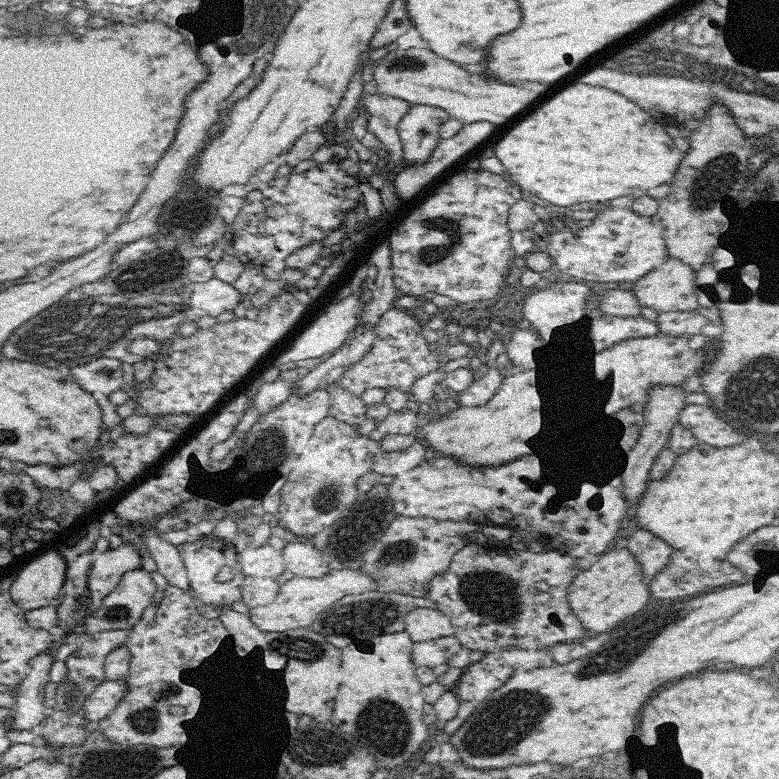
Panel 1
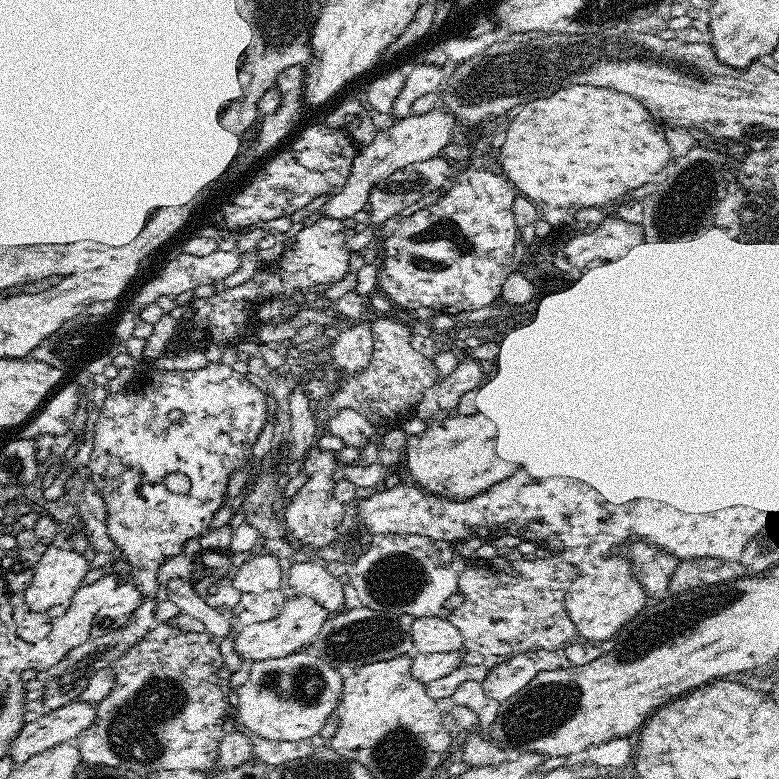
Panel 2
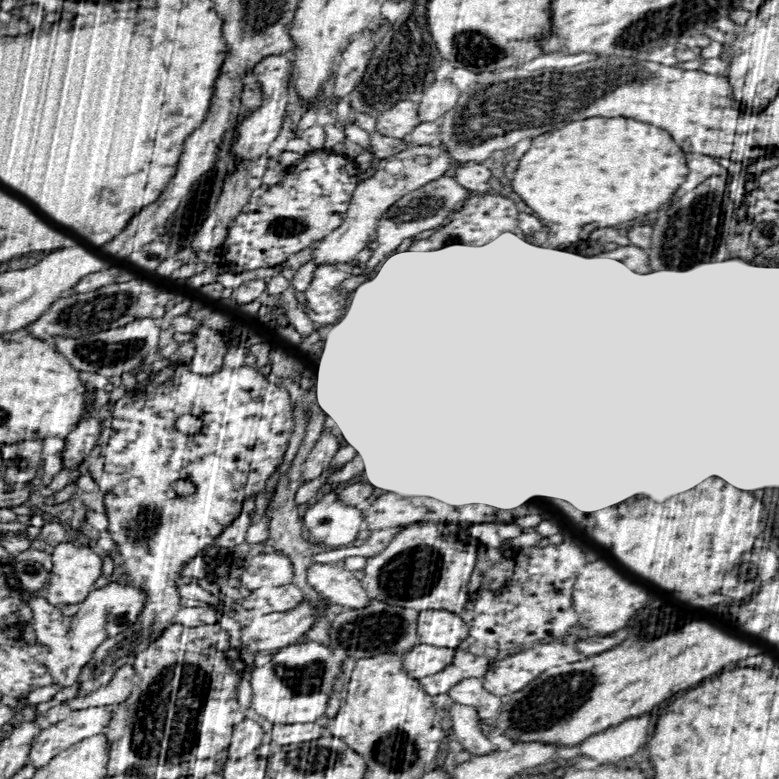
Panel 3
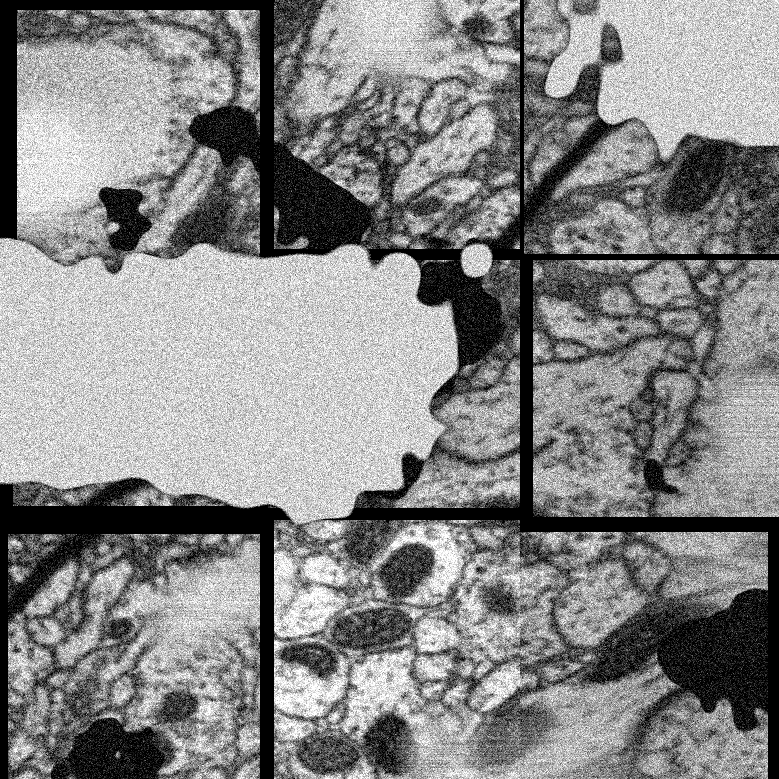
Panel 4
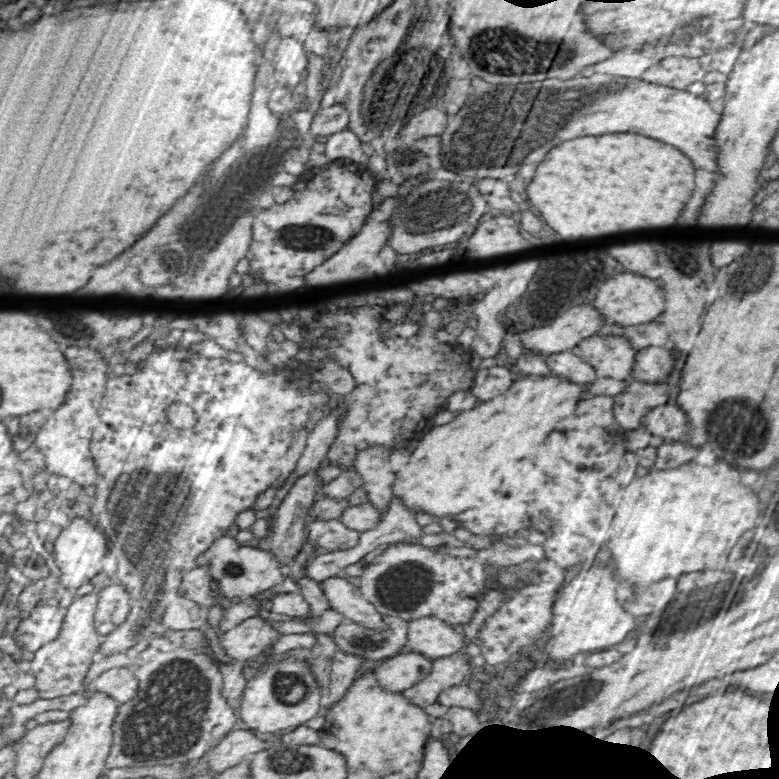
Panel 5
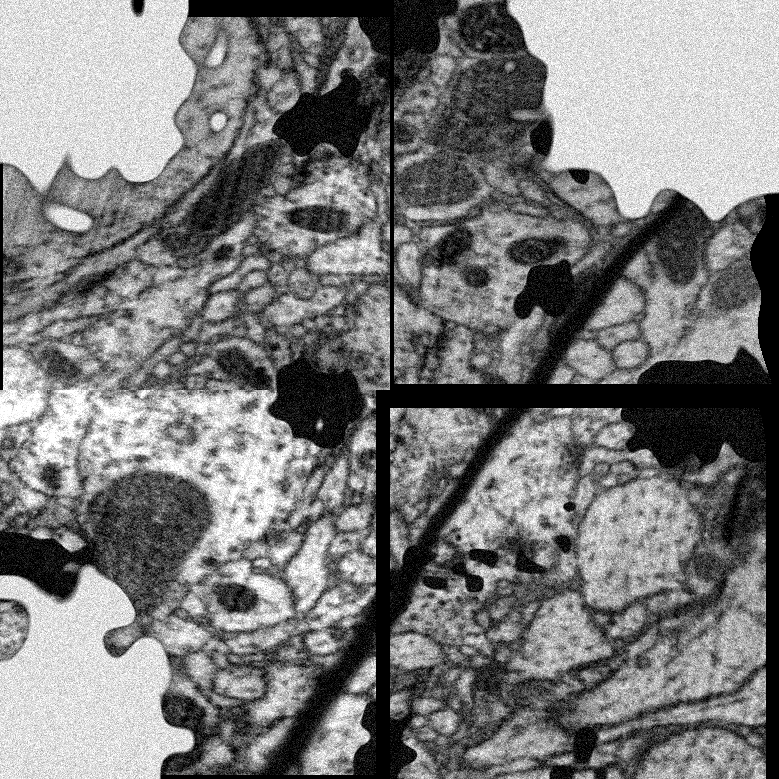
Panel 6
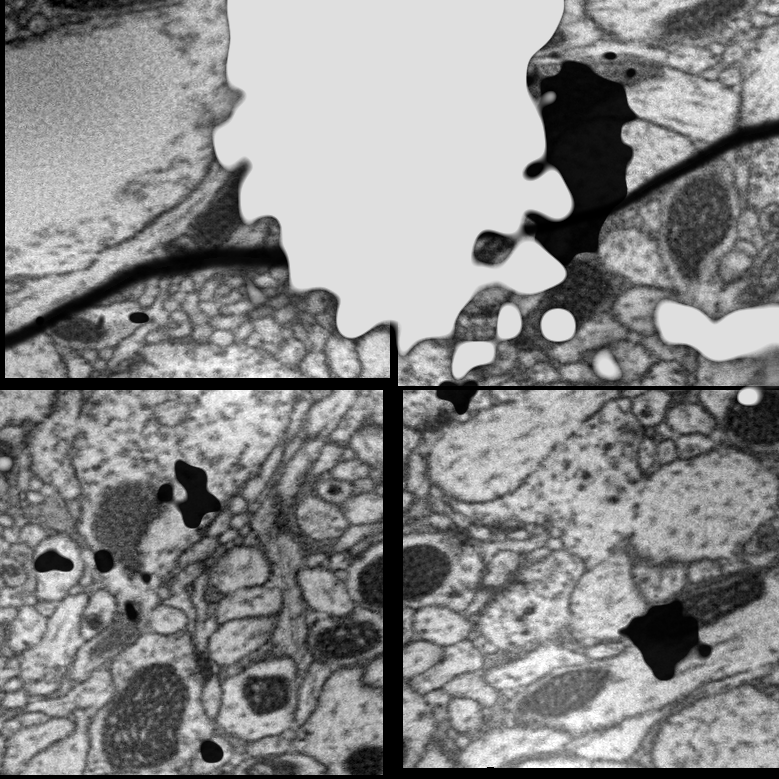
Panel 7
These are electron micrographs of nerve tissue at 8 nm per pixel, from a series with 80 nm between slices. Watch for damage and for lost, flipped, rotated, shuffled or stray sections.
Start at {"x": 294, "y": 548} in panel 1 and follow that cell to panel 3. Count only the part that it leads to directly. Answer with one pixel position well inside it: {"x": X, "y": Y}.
{"x": 338, "y": 585}

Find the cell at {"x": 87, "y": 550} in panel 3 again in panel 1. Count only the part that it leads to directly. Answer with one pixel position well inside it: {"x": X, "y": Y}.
{"x": 40, "y": 582}

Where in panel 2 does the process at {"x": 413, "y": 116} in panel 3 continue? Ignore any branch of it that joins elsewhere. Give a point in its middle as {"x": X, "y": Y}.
{"x": 385, "y": 86}

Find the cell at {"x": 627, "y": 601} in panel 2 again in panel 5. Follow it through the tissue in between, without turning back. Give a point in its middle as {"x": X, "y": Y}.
{"x": 586, "y": 617}

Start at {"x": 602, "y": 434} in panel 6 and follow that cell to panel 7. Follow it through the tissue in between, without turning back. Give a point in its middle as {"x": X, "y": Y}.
{"x": 685, "y": 418}

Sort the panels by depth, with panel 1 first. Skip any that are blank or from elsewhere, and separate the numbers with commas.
1, 4, 2, 3, 7, 5, 6

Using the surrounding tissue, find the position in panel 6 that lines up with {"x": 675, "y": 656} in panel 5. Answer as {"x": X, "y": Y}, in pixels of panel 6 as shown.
{"x": 652, "y": 679}

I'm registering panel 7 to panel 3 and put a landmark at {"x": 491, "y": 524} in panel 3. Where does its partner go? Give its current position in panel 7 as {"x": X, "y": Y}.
{"x": 496, "y": 527}

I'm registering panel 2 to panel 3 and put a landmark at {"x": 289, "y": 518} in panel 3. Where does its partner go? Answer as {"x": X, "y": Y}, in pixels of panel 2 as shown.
{"x": 274, "y": 516}

